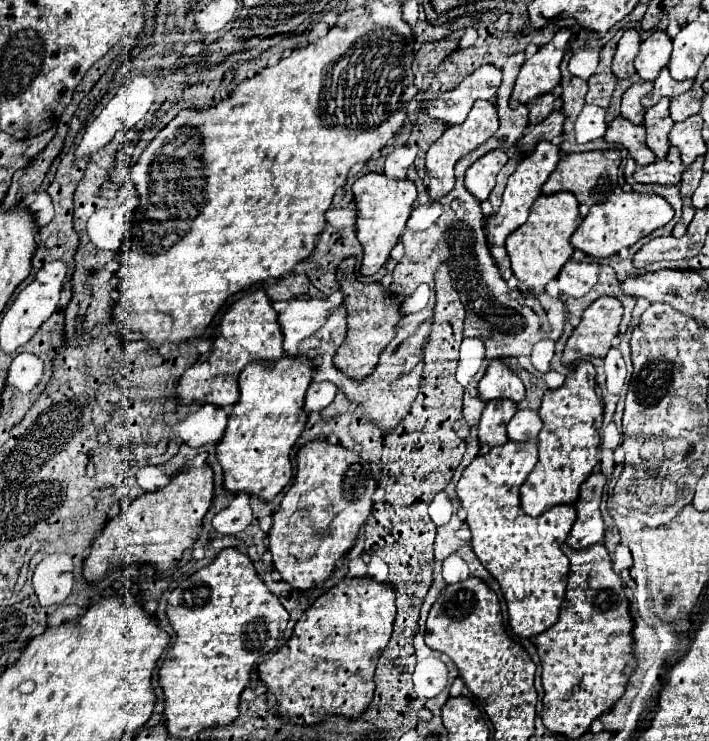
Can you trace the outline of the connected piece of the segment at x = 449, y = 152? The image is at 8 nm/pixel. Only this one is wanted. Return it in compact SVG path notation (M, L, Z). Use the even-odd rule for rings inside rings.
M477 100L467 116L467 120L459 126L451 126L443 132L443 136L427 150L425 156L425 168L427 168L427 176L429 176L429 196L433 202L437 202L441 196L445 196L447 192L453 190L455 184L455 176L453 176L453 168L457 164L457 160L461 160L465 154L473 152L475 148L479 148L485 140L489 140L499 128L499 118L495 112L495 106L487 100Z

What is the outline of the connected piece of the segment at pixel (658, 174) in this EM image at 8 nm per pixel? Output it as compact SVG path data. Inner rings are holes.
M671 146L667 158L655 160L649 166L639 166L633 178L635 182L643 182L643 184L679 184L683 172L685 172L685 166L681 164L679 150Z

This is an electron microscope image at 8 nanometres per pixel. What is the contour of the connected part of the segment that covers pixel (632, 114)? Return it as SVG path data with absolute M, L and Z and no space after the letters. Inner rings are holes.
M637 82L629 90L625 90L623 102L621 102L621 116L627 118L627 120L631 120L633 124L643 124L645 110L641 106L641 98L645 94L649 94L651 88L653 88L651 82Z

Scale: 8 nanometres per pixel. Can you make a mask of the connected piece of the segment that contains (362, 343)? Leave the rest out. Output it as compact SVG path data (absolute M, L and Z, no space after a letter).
M355 272L341 280L341 290L345 294L343 304L345 304L345 310L347 310L347 336L337 350L337 354L333 358L333 364L345 376L349 376L353 380L365 380L367 376L373 374L373 368L377 366L379 354L385 350L385 346L395 336L395 324L403 316L399 312L401 300L387 294L381 288L381 284L377 284L377 282L369 282L369 284L359 282L355 278Z

